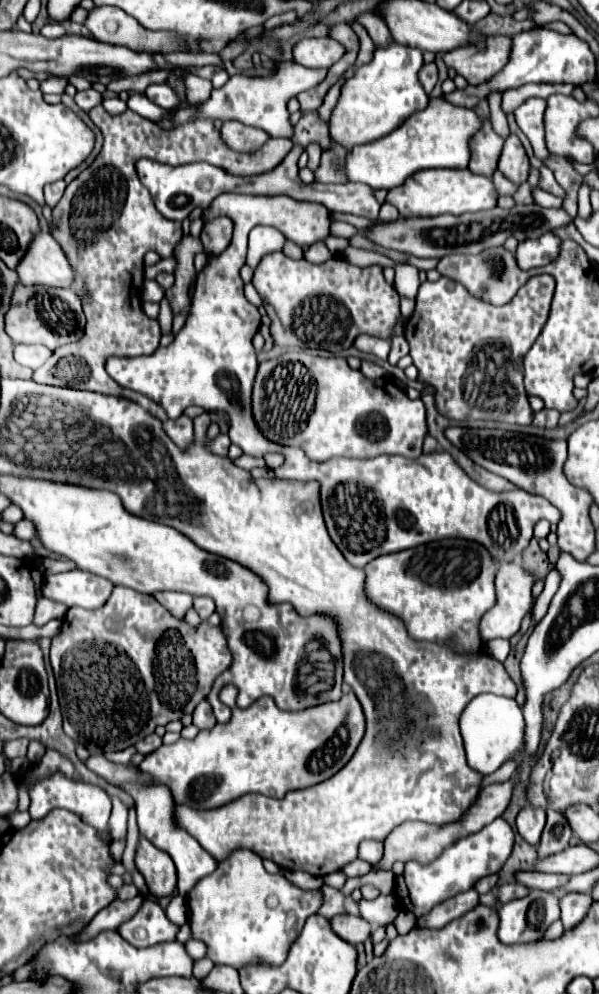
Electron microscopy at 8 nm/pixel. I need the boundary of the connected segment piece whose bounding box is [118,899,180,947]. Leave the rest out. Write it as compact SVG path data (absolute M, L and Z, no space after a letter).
M146 899L140 911L130 921L126 921L118 933L134 947L150 947L152 943L174 941L178 929L180 927L166 917L158 903Z

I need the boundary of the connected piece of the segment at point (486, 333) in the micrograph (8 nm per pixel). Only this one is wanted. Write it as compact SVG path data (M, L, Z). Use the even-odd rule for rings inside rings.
M534 275L530 277L516 297L502 305L492 307L472 295L448 277L442 277L436 283L422 283L416 297L414 315L406 323L406 339L410 343L410 357L418 369L418 381L430 387L436 387L434 401L440 415L448 419L462 421L462 419L492 419L516 425L530 425L534 411L530 409L528 395L524 393L524 379L522 379L522 359L526 351L534 345L536 337L540 335L554 293L554 279L550 275Z

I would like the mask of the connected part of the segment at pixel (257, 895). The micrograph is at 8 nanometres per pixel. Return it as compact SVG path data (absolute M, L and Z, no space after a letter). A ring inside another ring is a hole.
M238 849L214 873L202 877L186 899L194 939L208 945L208 957L214 963L240 969L252 961L282 965L304 921L320 909L322 891L304 891L284 875L268 873L256 853Z

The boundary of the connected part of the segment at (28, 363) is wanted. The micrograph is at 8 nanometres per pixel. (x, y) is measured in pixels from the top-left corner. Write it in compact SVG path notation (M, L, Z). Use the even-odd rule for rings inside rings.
M14 345L14 359L30 369L38 369L50 357L50 349L42 345Z

